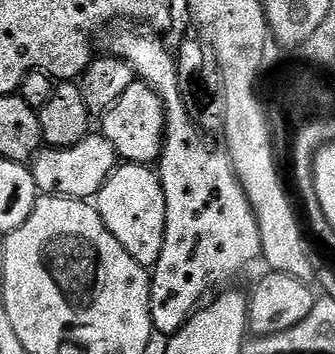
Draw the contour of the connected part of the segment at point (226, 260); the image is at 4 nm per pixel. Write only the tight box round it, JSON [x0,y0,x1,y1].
[108,30,262,338]

